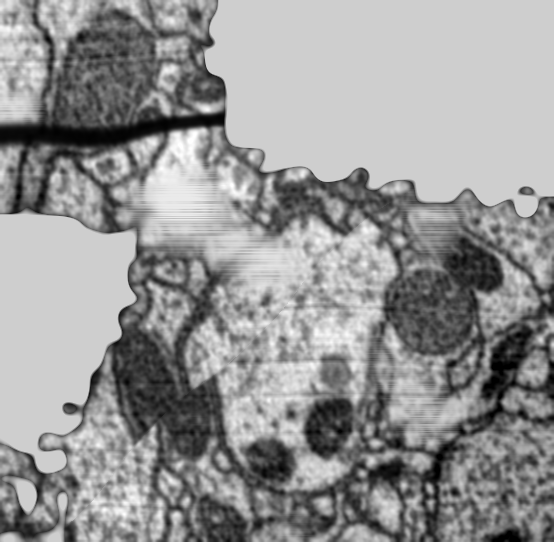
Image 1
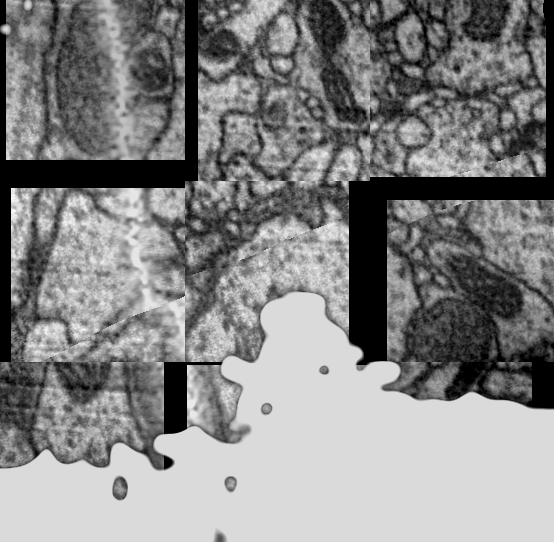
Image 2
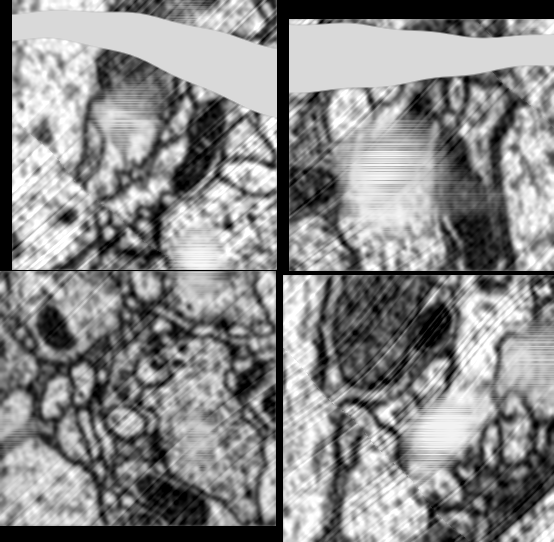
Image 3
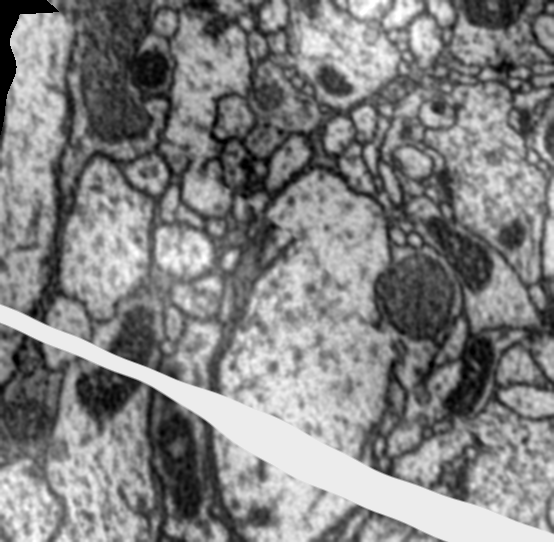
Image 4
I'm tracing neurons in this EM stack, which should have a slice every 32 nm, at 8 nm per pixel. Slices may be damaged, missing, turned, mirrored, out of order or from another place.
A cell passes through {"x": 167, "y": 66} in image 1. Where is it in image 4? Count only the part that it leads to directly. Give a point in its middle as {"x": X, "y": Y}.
{"x": 167, "y": 22}

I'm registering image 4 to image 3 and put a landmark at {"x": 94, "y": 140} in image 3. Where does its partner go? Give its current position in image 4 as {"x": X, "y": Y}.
{"x": 397, "y": 396}

